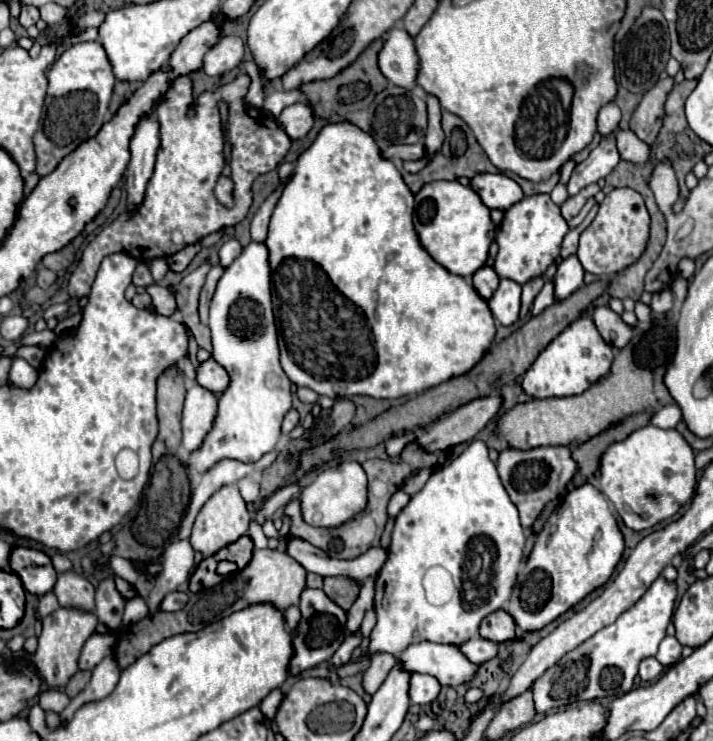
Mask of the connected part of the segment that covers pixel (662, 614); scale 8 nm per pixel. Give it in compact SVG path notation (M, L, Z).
M662 577L656 579L644 597L632 609L622 613L616 623L604 627L580 647L564 655L534 683L532 693L536 713L548 713L576 701L592 701L608 695L620 697L628 693L634 685L634 677L638 675L640 661L656 655L660 641L666 637L666 627L674 613L674 601L676 585L664 581Z

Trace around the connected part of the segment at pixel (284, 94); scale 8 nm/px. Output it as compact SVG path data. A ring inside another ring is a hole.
M276 87L274 91L268 93L268 97L264 99L264 109L268 113L272 113L274 117L278 117L282 113L284 107L292 105L292 103L298 103L298 101L306 101L304 93L300 89L292 89L292 91L284 91L280 87Z

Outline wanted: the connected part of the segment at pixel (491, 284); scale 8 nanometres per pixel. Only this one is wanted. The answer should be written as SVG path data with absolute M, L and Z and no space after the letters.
M488 265L480 267L480 269L474 273L474 287L476 287L476 291L480 293L480 297L484 297L484 299L490 299L490 297L492 297L492 293L494 293L496 287L498 287L498 283L500 283L500 277L498 277L496 271L494 271L492 267L488 267Z

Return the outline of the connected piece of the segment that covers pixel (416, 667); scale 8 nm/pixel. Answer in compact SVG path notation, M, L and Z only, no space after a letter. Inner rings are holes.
M430 641L416 643L400 655L400 661L406 671L430 673L440 681L440 685L450 687L472 681L478 673L478 665L472 665L472 661L468 661L456 645L440 645Z

